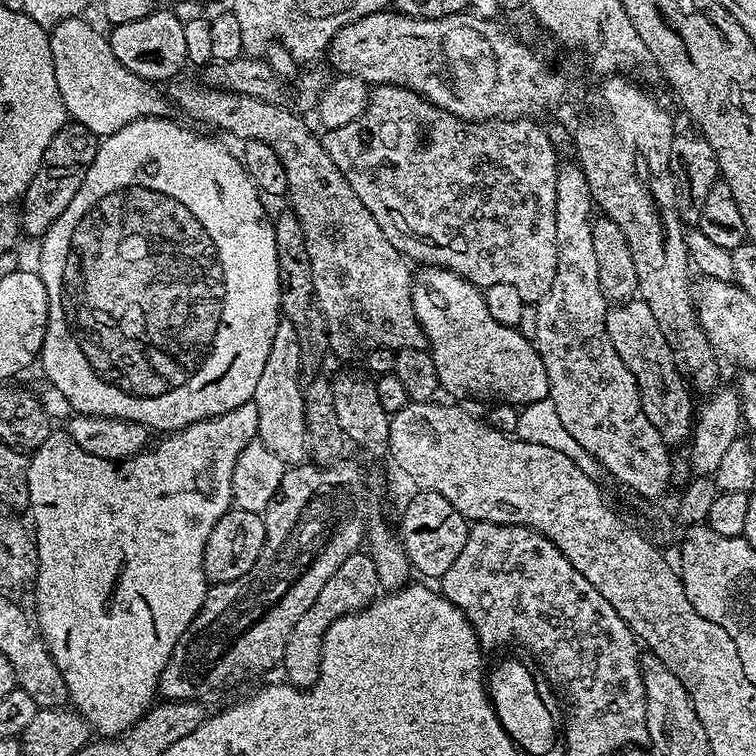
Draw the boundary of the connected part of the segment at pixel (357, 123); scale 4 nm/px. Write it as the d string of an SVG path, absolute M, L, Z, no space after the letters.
M365 108L354 122L341 128L325 131L322 139L326 154L330 154L334 166L338 166L338 170L346 178L346 182L350 182L350 190L354 190L354 194L358 194L358 198L362 198L362 206L366 206L366 210L370 210L370 214L374 218L374 222L378 222L382 234L386 234L388 241L409 261L421 260L419 263L424 266L449 268L452 272L457 272L463 280L468 280L481 290L488 289L495 283L509 283L518 288L525 305L535 306L550 290L550 282L554 282L554 274L558 266L558 226L556 225L556 169L558 167L556 156L558 156L558 150L550 142L547 131L543 127L539 128L534 121L535 119L532 118L517 118L514 120L469 122L459 120L457 116L442 114L442 124L436 124L432 134L442 136L442 138L434 140L436 144L438 144L438 140L442 140L440 144L452 146L452 148L446 148L446 150L452 150L448 156L448 164L444 164L444 168L436 166L436 168L424 170L424 160L406 160L406 158L396 160L396 158L402 158L402 152L398 150L398 152L392 152L392 176L386 172L388 168L376 168L376 134L374 134L376 130L372 130L370 116L366 116Z

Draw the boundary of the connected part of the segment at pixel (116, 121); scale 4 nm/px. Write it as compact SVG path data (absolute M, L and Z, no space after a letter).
M70 16L58 22L50 29L48 41L54 58L54 78L58 78L58 94L62 94L62 102L66 106L69 117L80 127L97 138L103 138L122 130L130 122L149 118L164 118L169 115L170 100L163 91L160 92L151 80L143 80L136 76L118 58L114 58L114 50L108 44L108 36L100 33L86 19Z

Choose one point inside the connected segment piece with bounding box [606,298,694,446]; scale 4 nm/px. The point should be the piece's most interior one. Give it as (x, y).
(631, 324)

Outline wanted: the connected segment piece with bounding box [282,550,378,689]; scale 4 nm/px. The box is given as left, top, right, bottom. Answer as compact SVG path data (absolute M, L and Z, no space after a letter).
M364 550L350 554L350 558L346 558L346 562L342 562L342 566L338 566L338 570L334 570L330 582L326 582L326 586L322 586L322 594L318 594L318 598L314 598L314 606L310 606L310 610L306 610L306 614L302 614L302 618L298 618L296 625L288 631L287 640L283 641L282 669L284 668L285 674L288 675L285 676L287 683L291 684L293 688L311 688L320 673L322 642L328 627L346 613L357 611L366 607L367 604L371 604L373 600L377 599L377 596L378 570L374 566L371 556Z

